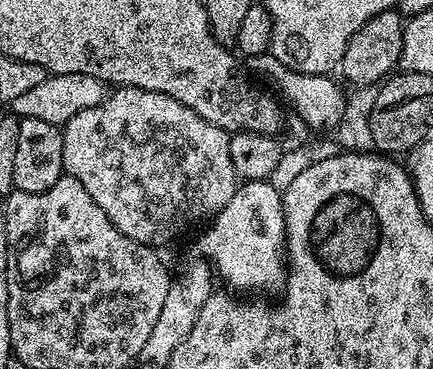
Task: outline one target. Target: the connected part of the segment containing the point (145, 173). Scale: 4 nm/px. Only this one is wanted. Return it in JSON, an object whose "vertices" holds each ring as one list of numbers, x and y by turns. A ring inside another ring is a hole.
{"vertices":[[116,87,97,106,73,114,62,130,64,173,77,178,89,190,89,198,105,210,109,222,125,238,133,238,139,244,160,246,177,239,190,224,218,216,235,193,237,177,233,158,229,158,231,136,164,92]]}

